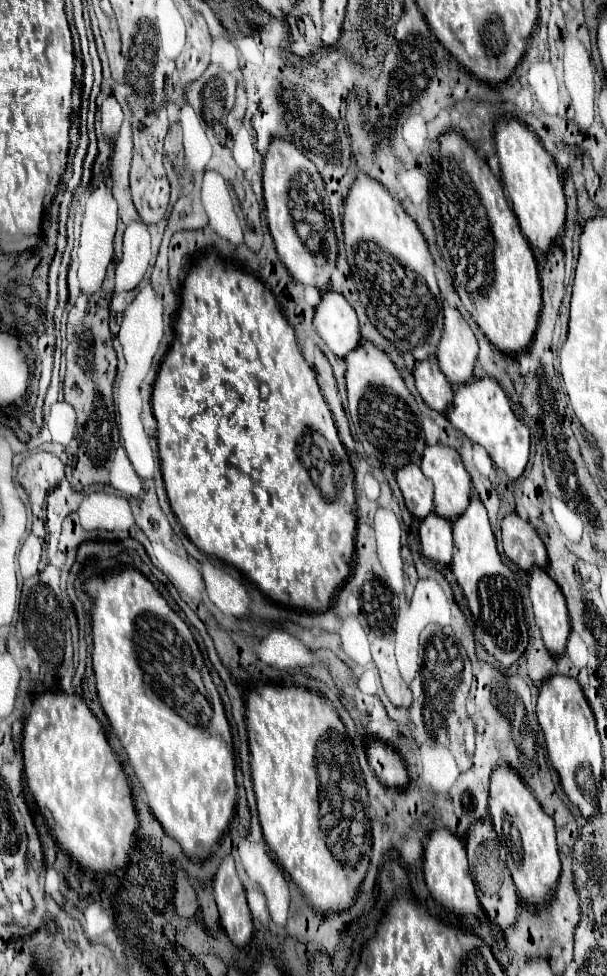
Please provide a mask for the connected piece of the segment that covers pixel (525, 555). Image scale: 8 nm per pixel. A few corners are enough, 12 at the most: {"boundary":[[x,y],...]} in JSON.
{"boundary":[[529,521],[501,523],[505,555],[523,571],[547,565],[545,545]]}

